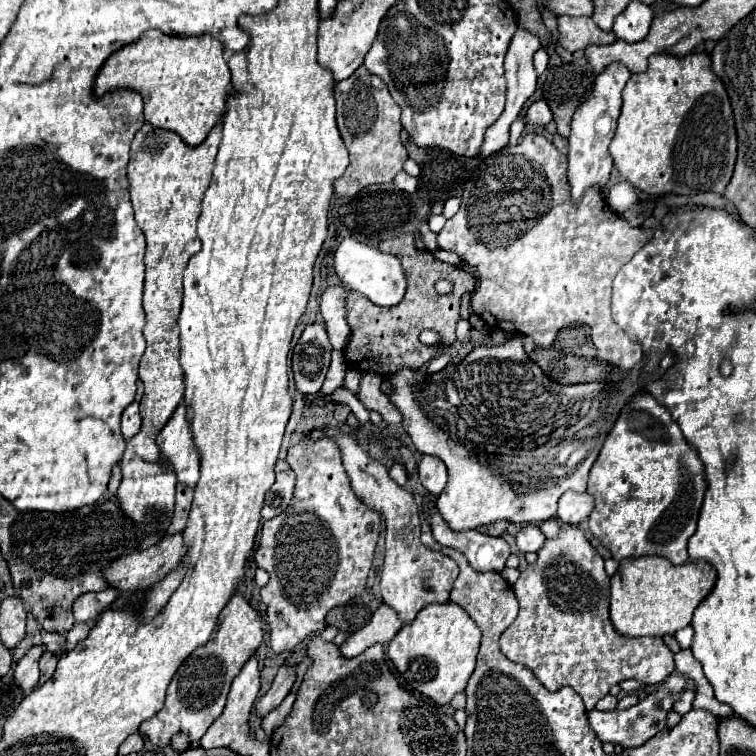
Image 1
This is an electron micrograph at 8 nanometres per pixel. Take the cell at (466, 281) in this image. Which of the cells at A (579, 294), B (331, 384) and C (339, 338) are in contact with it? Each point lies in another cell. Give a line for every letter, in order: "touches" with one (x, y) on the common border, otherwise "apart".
A: touches (476, 287)
B: touches (344, 360)
C: touches (347, 321)

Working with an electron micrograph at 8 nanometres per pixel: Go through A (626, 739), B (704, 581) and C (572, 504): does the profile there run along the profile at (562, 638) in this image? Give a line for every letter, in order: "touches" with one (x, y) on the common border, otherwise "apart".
A: touches (665, 679)
B: touches (612, 622)
C: touches (569, 524)

